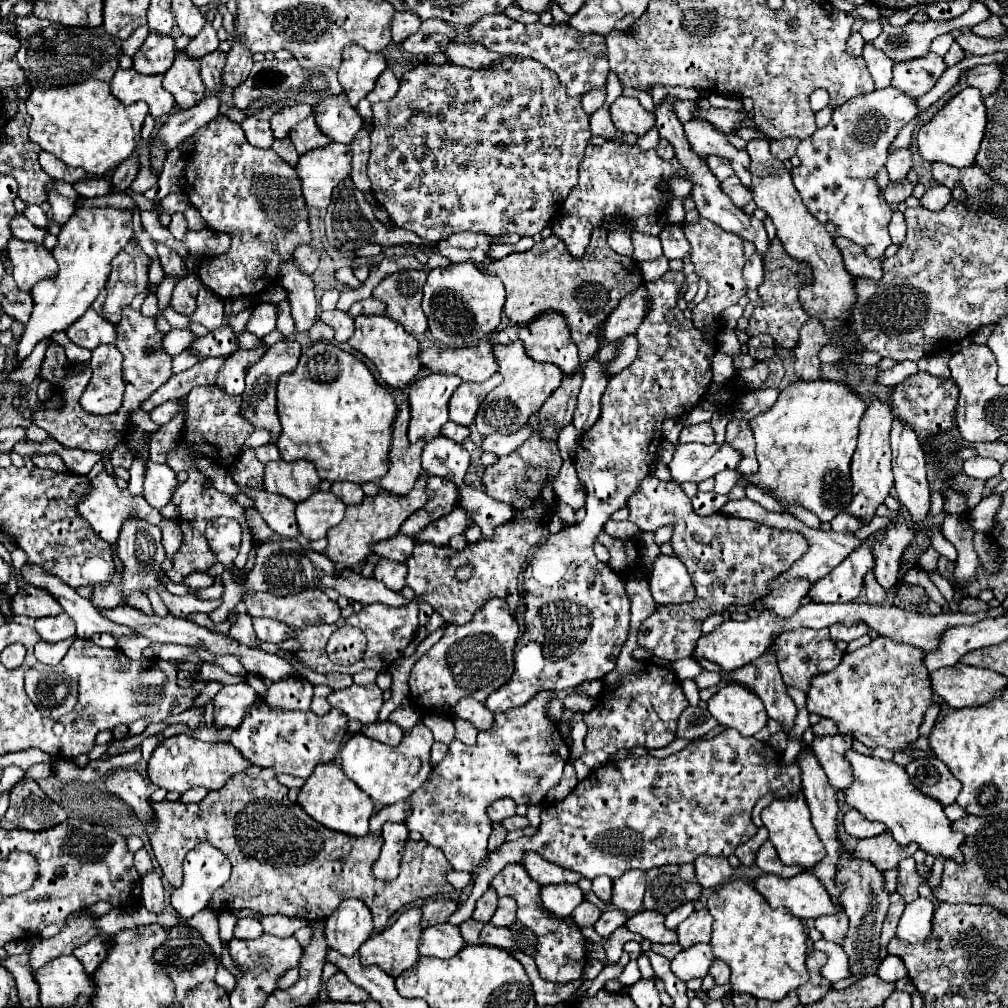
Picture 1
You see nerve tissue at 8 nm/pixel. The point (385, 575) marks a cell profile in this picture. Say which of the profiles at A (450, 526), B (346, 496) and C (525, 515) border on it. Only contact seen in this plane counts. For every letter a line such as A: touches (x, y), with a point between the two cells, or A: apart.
A: apart
B: apart
C: touches (407, 572)

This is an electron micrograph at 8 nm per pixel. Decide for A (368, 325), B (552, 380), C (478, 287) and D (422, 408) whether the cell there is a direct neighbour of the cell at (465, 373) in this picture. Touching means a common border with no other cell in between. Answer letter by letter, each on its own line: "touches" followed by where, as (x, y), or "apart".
A: touches (419, 358)
B: touches (494, 359)
C: touches (462, 346)
D: touches (448, 374)

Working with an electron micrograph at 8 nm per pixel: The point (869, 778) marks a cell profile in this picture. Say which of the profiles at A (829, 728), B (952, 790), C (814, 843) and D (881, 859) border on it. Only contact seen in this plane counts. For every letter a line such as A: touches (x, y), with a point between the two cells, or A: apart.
A: apart
B: touches (922, 791)
C: apart
D: touches (899, 842)

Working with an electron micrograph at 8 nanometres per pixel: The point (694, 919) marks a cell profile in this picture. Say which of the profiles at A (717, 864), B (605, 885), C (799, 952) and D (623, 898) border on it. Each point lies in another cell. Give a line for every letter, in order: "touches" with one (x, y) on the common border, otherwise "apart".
A: apart
B: apart
C: touches (711, 924)
D: apart

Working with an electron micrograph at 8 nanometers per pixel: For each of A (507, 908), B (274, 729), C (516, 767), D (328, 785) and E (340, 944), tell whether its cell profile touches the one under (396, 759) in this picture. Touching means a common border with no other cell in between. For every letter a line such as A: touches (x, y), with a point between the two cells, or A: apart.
A: apart
B: touches (340, 747)
C: touches (423, 782)
D: touches (357, 785)
E: apart

